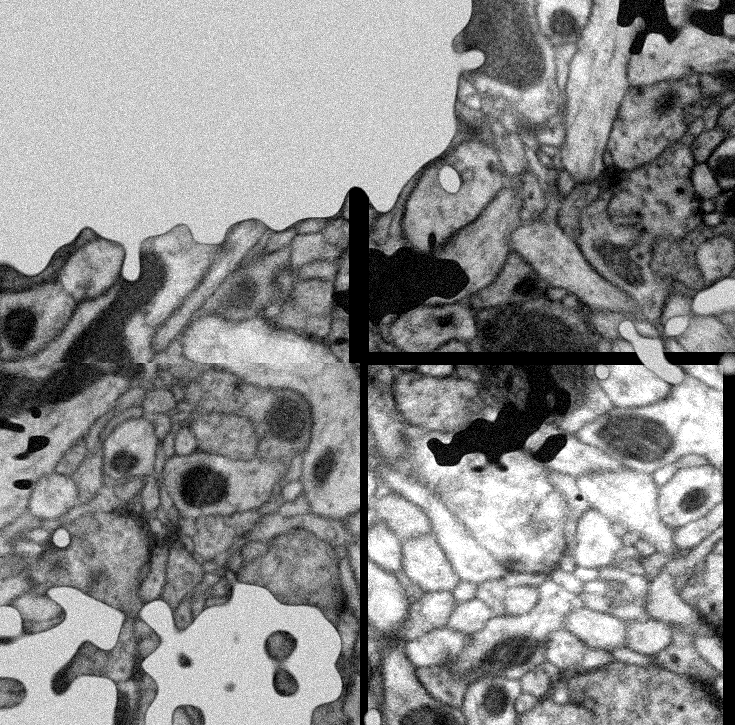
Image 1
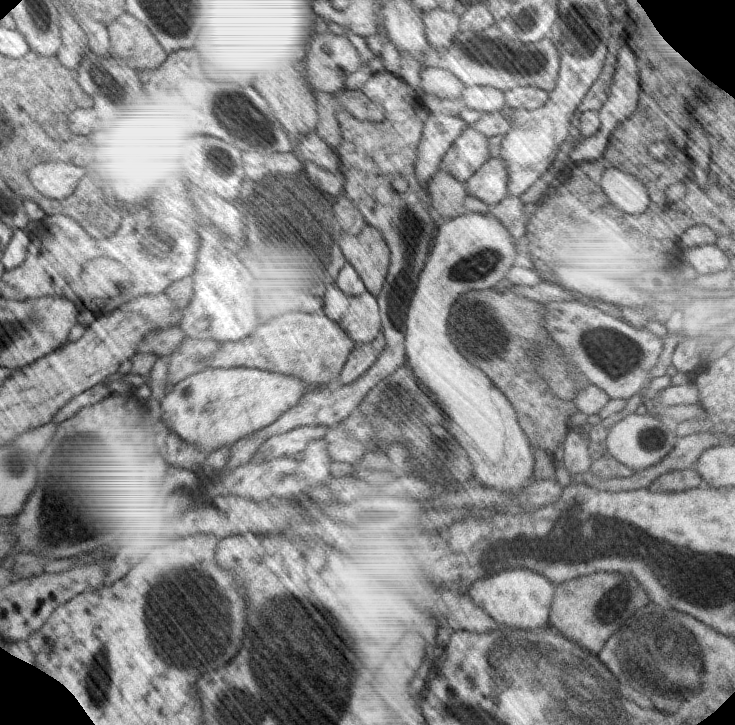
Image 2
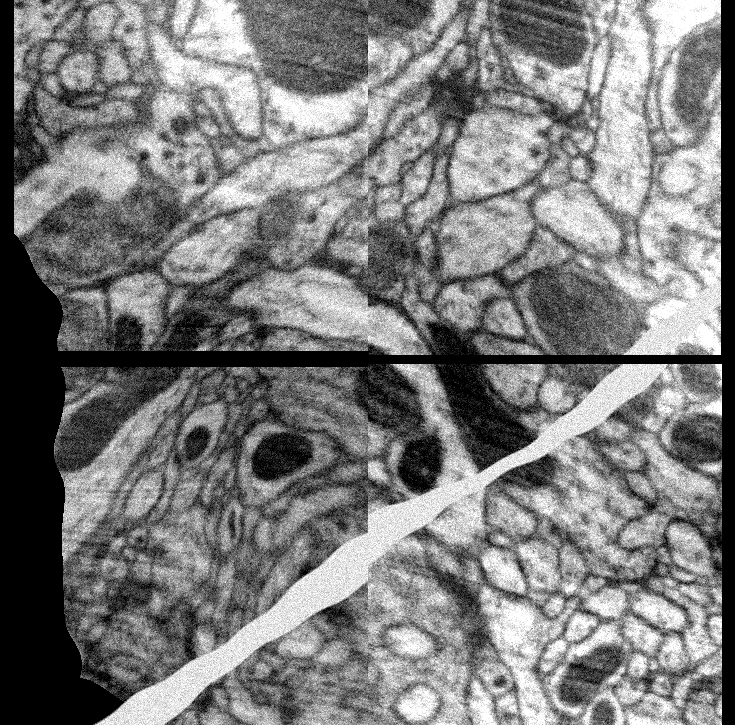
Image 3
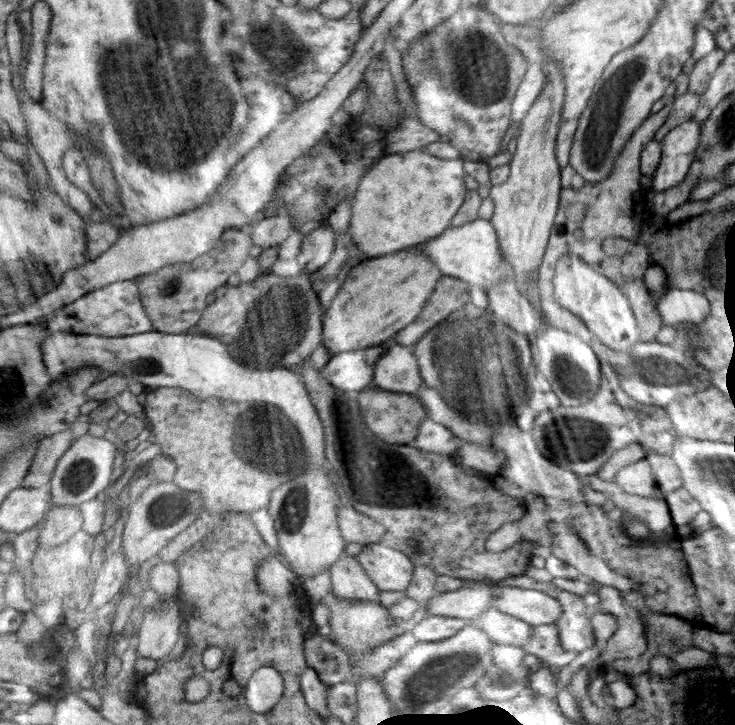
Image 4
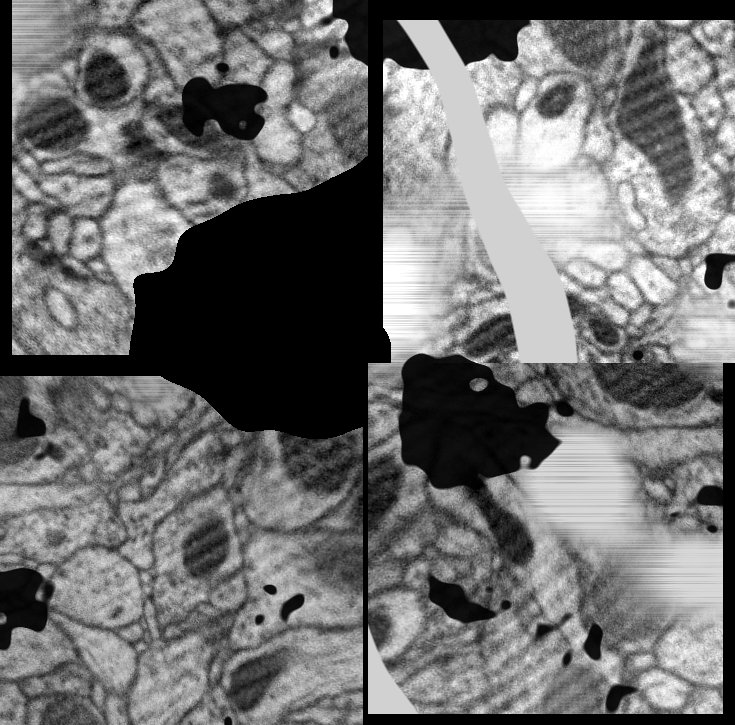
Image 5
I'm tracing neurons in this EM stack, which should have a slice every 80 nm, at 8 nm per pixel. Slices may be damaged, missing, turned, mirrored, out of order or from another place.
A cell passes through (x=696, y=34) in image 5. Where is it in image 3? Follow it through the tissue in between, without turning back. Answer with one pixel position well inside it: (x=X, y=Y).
(x=505, y=318)

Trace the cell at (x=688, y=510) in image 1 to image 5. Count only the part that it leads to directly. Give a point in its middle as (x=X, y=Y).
(x=85, y=198)

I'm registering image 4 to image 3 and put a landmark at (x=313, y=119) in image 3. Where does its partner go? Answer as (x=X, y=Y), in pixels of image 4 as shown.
(x=173, y=199)

